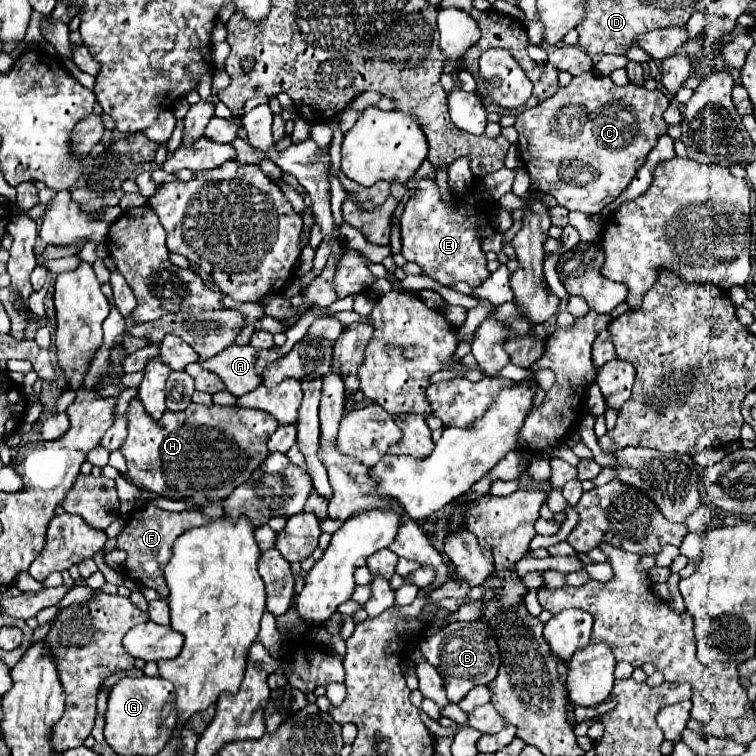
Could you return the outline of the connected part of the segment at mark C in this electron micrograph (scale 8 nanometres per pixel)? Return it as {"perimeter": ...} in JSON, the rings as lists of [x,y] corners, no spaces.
{"perimeter":[[[594,71],[574,77],[550,99],[516,115],[514,127],[520,135],[518,147],[522,163],[530,171],[530,189],[540,189],[554,195],[558,205],[570,211],[582,211],[588,215],[600,213],[614,197],[618,197],[628,187],[638,167],[646,161],[648,153],[656,145],[658,137],[666,133],[668,125],[662,119],[662,113],[668,109],[668,105],[670,101],[658,89],[648,91],[642,85],[634,83],[618,87],[612,83],[610,77],[596,75]]]}

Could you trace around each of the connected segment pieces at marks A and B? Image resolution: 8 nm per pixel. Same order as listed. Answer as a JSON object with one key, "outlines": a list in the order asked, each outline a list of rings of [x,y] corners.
{"outlines":[[[[234,343],[210,359],[200,357],[198,363],[208,371],[216,373],[234,397],[240,397],[256,389],[262,383],[262,369],[270,361],[276,361],[280,357],[280,347],[254,349],[252,345]]],[[[484,621],[474,623],[452,623],[442,627],[436,635],[420,641],[420,651],[430,665],[438,669],[444,679],[446,695],[452,703],[458,703],[474,685],[488,685],[500,665],[500,651],[496,639]]]]}

